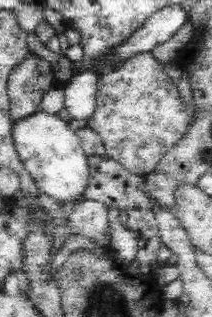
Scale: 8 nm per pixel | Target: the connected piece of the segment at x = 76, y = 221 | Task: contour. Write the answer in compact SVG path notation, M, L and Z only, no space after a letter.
M87 199L75 205L72 211L69 211L67 225L59 225L53 232L56 237L56 241L53 242L54 257L59 251L60 243L65 241L69 233L81 235L108 246L111 241L108 235L110 233L107 216L109 208L105 203L93 199Z

